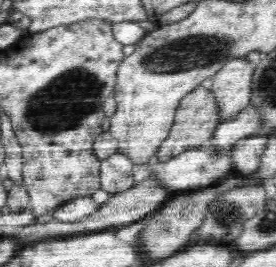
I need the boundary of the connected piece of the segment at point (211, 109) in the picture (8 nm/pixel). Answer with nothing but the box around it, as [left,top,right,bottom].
[155,85,221,163]

